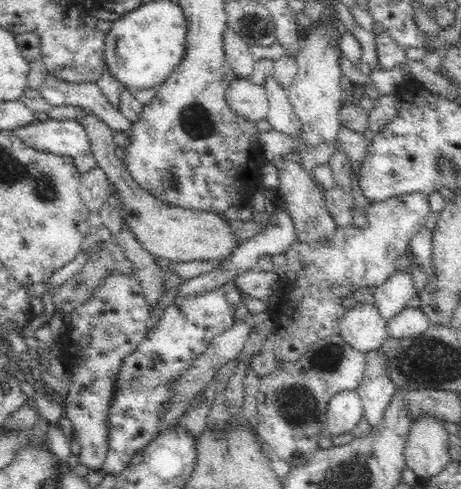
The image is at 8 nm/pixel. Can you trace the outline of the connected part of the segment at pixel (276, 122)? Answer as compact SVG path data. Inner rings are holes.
M271 72L265 77L264 89L269 101L267 123L277 132L285 133L291 138L299 137L301 125L293 112L288 93L275 81Z

